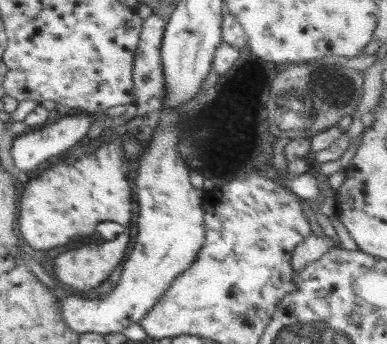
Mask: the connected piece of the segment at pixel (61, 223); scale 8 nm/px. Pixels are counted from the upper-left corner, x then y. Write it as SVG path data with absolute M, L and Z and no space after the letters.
M110 142L92 150L96 152L82 156L80 162L68 166L56 164L24 186L18 226L30 248L66 246L76 236L92 234L96 222L120 222L128 228L132 220L132 196L126 170L122 168L124 150L120 142Z

